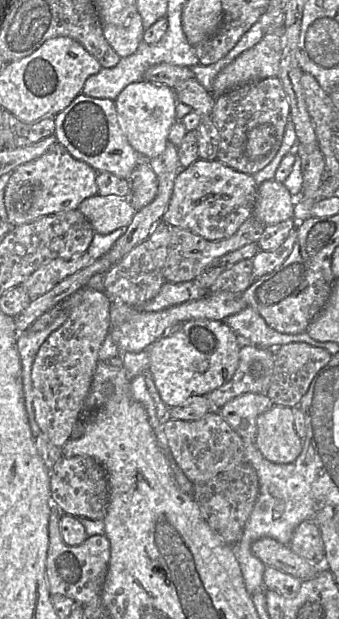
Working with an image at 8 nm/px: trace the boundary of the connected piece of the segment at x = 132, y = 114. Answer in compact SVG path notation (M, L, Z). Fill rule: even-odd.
M147 81L129 84L115 99L120 128L140 156L150 160L164 152L170 128L177 120L175 110L177 102L173 89Z

